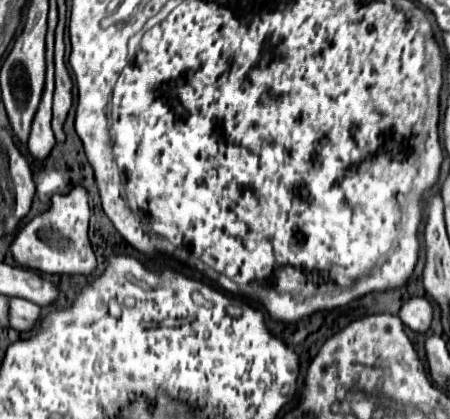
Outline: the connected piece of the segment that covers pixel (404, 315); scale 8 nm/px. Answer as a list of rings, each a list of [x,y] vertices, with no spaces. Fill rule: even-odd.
[[[406,298],[398,310],[398,318],[414,332],[428,332],[432,322],[432,306],[426,298]]]

